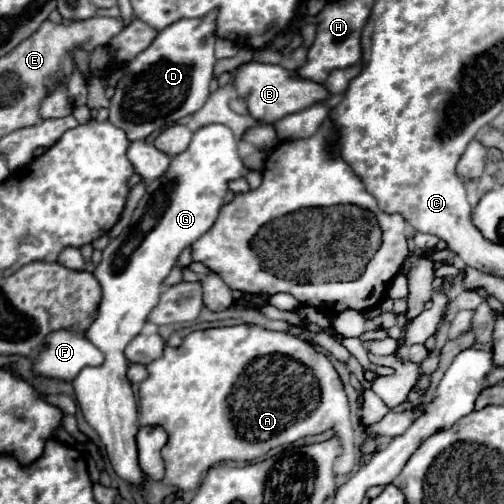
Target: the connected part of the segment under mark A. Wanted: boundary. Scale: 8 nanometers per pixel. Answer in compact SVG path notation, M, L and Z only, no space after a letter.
M234 325L234 327L192 331L192 333L188 333L182 339L182 343L178 347L166 345L162 357L152 361L152 363L148 363L146 369L148 369L148 377L140 383L140 389L138 389L138 399L140 399L138 421L140 421L140 425L160 425L168 433L168 441L162 447L162 459L166 463L164 485L172 485L172 487L176 487L180 491L196 489L196 487L200 487L200 481L204 479L204 473L216 463L222 463L222 461L248 463L248 461L258 459L260 455L264 455L266 451L270 451L270 449L274 449L278 445L294 443L294 441L298 441L298 439L302 439L306 435L318 435L318 433L322 433L326 429L332 429L332 427L336 429L336 435L346 445L346 455L342 455L336 461L336 475L348 475L354 469L354 465L356 465L356 449L354 449L354 441L352 441L354 439L354 431L352 431L352 425L350 425L350 419L348 419L348 399L346 399L342 381L340 381L336 369L332 367L332 363L326 359L326 355L314 351L314 347L310 343L306 343L306 341L302 341L298 337L292 337L292 335L280 333L280 331L268 331L268 329L258 327L258 325Z

